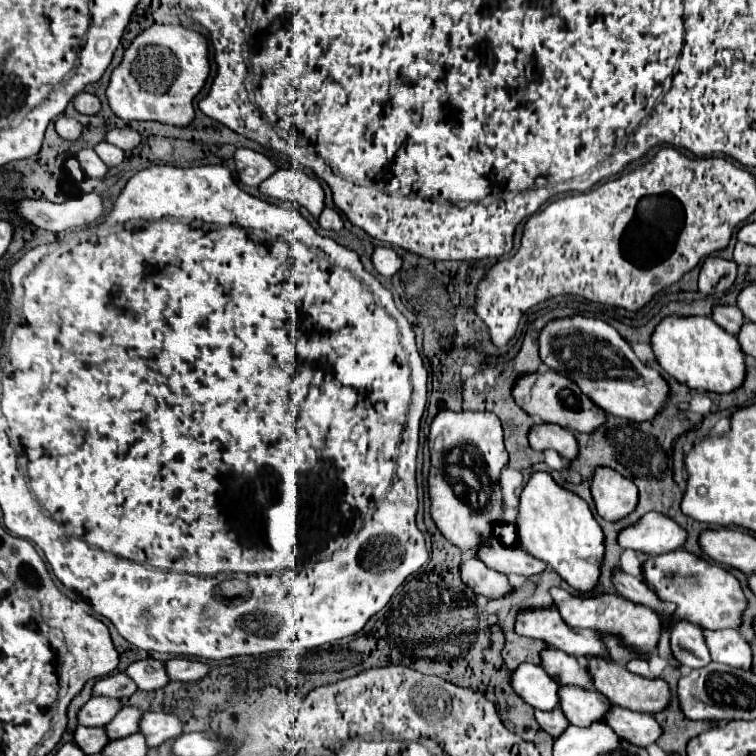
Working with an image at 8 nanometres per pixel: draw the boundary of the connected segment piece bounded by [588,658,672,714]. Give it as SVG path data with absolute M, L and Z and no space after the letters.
M588 658L590 664L588 664L588 670L594 678L594 686L598 692L602 692L606 698L610 698L610 702L614 706L620 706L620 708L628 708L628 710L634 710L634 712L646 712L646 714L658 714L662 710L668 708L670 704L670 686L668 682L660 680L660 678L654 678L654 680L648 680L648 678L642 678L642 676L636 676L632 672L628 672L624 666L616 664L616 662L606 662L604 658Z

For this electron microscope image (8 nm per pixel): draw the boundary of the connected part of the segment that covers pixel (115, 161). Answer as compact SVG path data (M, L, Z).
M100 142L100 144L94 148L94 152L102 158L102 162L104 162L108 168L118 166L118 164L124 160L124 152L118 150L116 146L110 146L108 142Z

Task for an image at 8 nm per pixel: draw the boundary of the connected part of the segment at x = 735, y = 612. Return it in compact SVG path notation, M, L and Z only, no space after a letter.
M676 550L662 556L650 556L644 564L646 584L666 602L674 602L678 618L700 624L708 630L738 630L742 626L742 614L746 610L746 596L740 580L730 570L712 564L686 550Z

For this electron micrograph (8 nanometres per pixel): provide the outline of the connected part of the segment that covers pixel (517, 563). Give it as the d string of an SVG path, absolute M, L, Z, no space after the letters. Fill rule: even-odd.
M494 538L488 544L482 544L482 550L478 552L478 558L486 566L490 566L490 568L494 568L494 570L498 570L506 576L518 574L518 576L532 578L532 576L538 576L544 570L548 570L548 566L544 562L536 560L526 550L522 550L518 546L516 548L506 548Z

